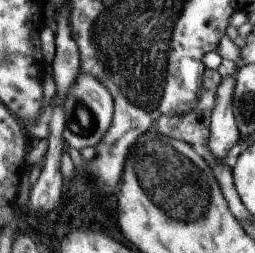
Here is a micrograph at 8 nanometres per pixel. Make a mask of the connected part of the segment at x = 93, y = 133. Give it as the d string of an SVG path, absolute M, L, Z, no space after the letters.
M81 72L78 82L72 86L72 92L68 100L64 102L67 124L64 130L65 142L68 142L74 149L82 150L86 146L96 147L104 140L106 132L109 132L114 122L116 112L113 94L105 84L102 84L96 76Z

